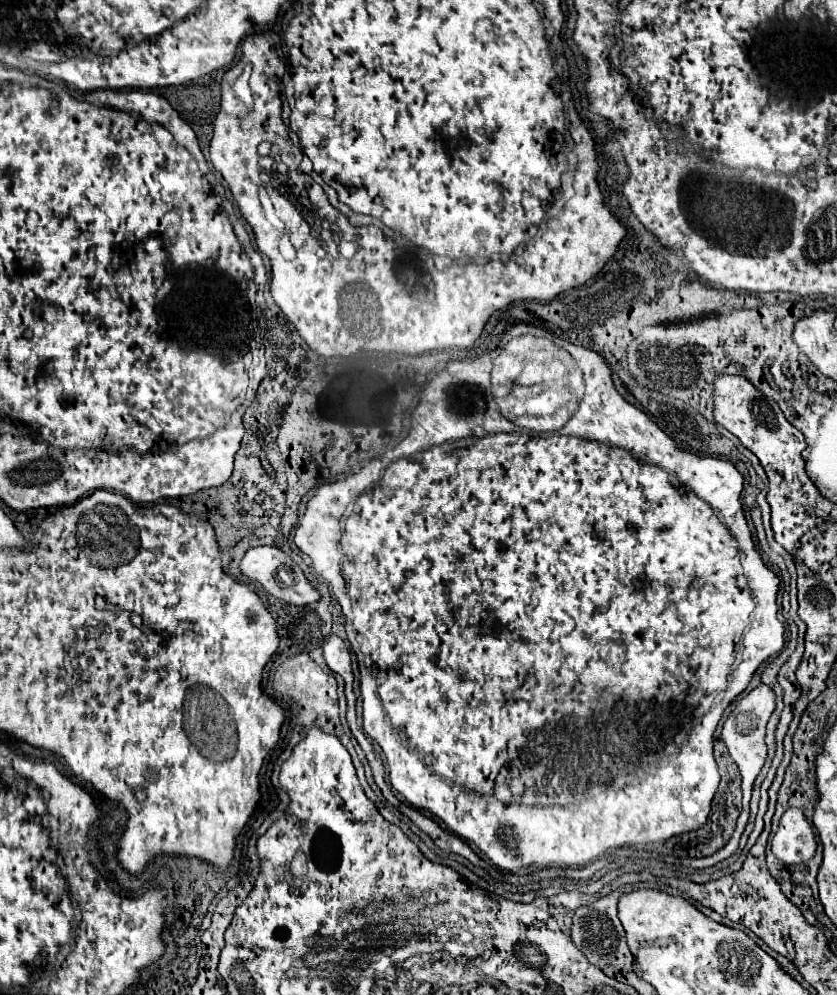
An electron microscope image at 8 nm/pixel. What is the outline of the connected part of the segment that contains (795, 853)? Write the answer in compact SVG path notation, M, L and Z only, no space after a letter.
M788 809L782 815L780 827L772 839L772 853L780 861L796 865L808 861L814 855L814 851L816 851L816 837L804 813Z

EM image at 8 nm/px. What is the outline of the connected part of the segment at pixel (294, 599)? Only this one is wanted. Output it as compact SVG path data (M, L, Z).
M260 545L260 547L248 549L240 567L248 579L258 581L270 595L274 595L280 601L286 601L292 605L310 605L310 603L316 603L320 599L320 593L306 579L306 575L298 567L298 563L294 563L284 551L280 551L274 545Z

